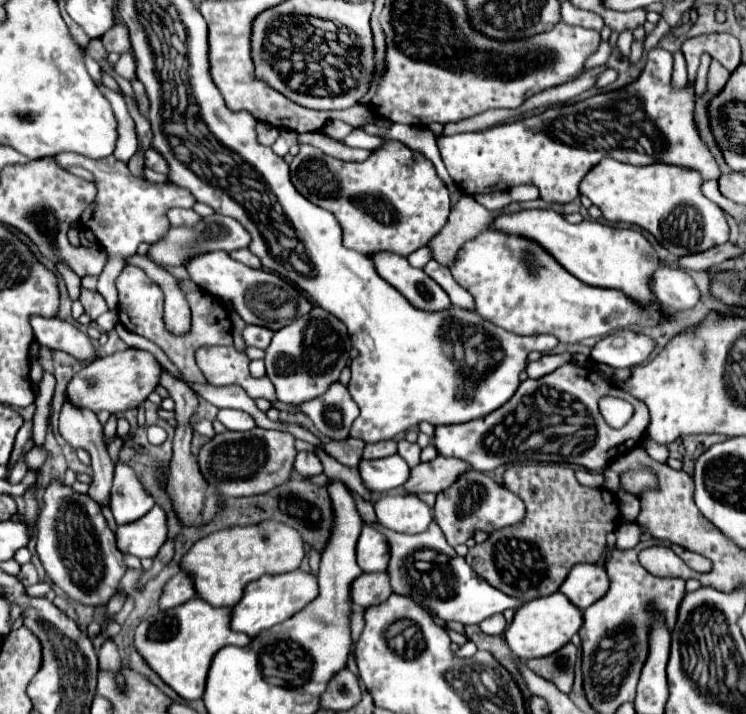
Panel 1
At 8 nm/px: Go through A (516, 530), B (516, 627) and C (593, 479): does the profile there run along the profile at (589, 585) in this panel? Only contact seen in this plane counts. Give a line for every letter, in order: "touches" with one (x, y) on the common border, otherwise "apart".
A: touches (573, 568)
B: touches (570, 600)
C: apart

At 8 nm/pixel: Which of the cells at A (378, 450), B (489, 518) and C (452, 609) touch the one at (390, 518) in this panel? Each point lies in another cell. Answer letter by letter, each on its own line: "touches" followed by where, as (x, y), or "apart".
A: apart
B: touches (432, 514)
C: touches (404, 533)

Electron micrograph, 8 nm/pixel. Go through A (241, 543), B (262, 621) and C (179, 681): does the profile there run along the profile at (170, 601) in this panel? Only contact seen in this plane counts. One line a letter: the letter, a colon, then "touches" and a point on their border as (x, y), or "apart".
A: touches (192, 579)
B: apart
C: touches (179, 604)

